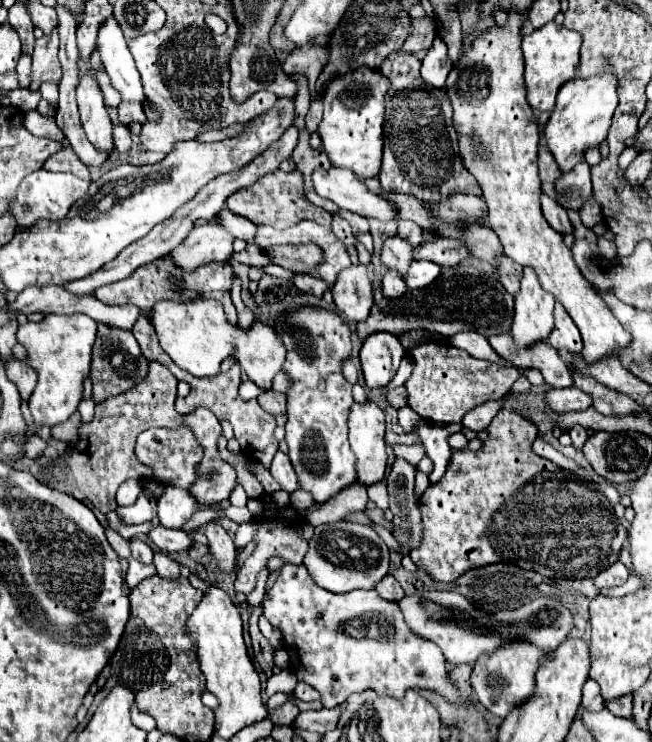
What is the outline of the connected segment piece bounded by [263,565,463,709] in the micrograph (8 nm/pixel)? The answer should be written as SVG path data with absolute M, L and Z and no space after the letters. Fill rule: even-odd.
M283 565L279 571L279 577L275 579L273 587L265 593L263 599L263 615L267 621L281 631L283 645L291 657L291 667L299 681L309 683L315 687L321 695L321 703L327 709L339 707L345 703L345 699L363 689L375 689L381 695L389 697L403 697L405 689L409 687L421 687L421 689L435 689L441 695L445 695L451 703L461 703L457 689L447 677L447 661L437 645L431 641L425 641L411 633L411 629L405 625L403 615L393 601L381 599L375 591L351 591L345 595L335 595L325 589L321 589L313 577L307 573L303 565ZM337 633L345 635L345 645L341 645L337 639Z

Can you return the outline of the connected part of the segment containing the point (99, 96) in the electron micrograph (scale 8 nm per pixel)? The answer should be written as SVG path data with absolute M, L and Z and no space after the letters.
M81 59L77 61L79 67L79 85L77 85L77 103L79 103L79 113L81 113L81 123L87 133L87 139L103 153L113 151L113 139L111 139L111 119L107 115L107 107L103 101L103 91L99 83L93 79L91 71L93 67L89 61Z

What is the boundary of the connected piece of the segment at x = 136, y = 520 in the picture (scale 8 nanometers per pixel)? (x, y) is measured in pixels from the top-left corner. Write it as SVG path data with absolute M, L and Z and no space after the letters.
M143 489L141 495L139 495L139 499L133 505L129 505L129 507L119 507L117 515L119 515L121 523L125 523L125 525L147 523L147 521L151 521L151 519L157 517L155 501L151 499L151 493L147 489Z

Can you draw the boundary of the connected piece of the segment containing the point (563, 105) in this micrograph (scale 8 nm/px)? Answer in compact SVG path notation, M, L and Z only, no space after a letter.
M609 63L599 73L585 79L573 77L559 89L557 105L545 125L545 141L561 171L571 171L577 163L585 161L585 151L597 147L607 137L617 103L617 75Z

